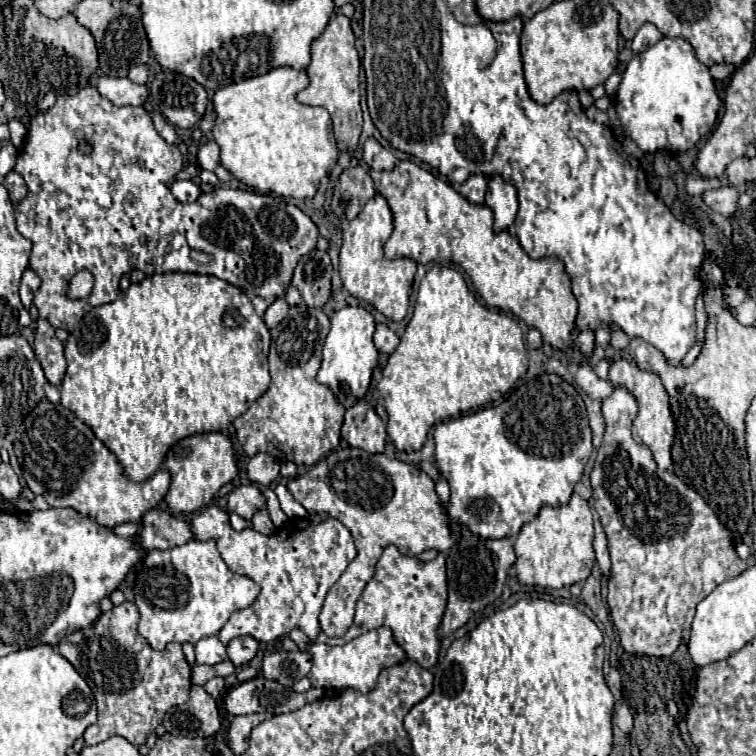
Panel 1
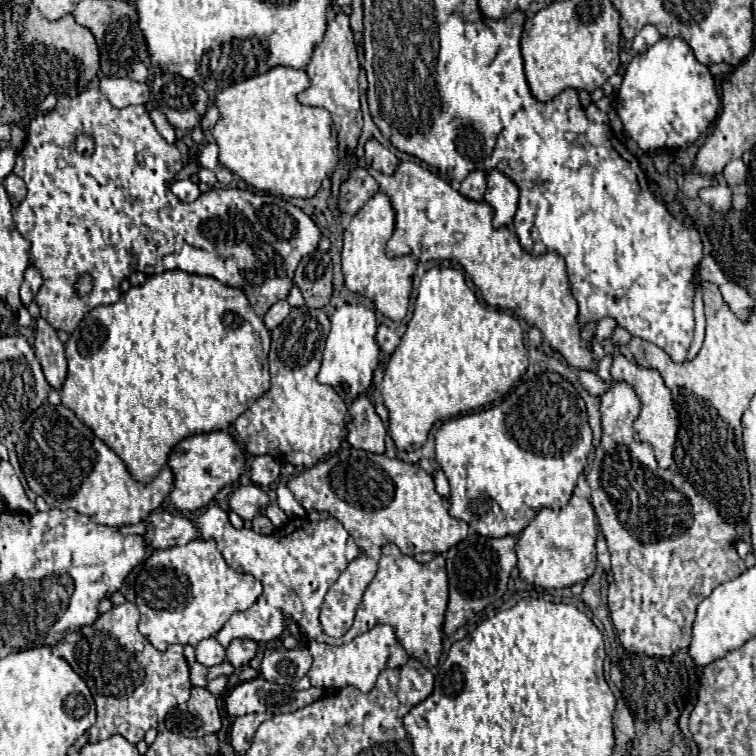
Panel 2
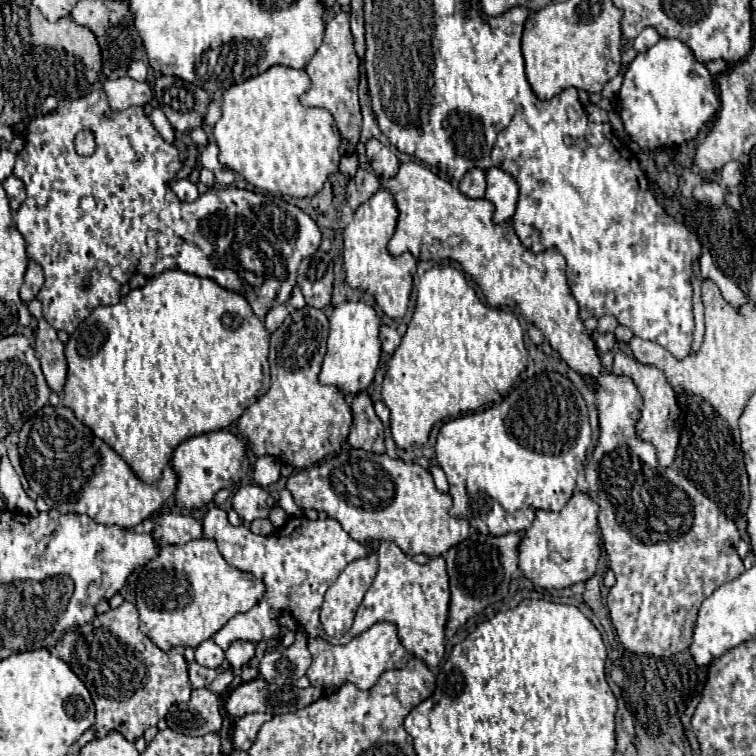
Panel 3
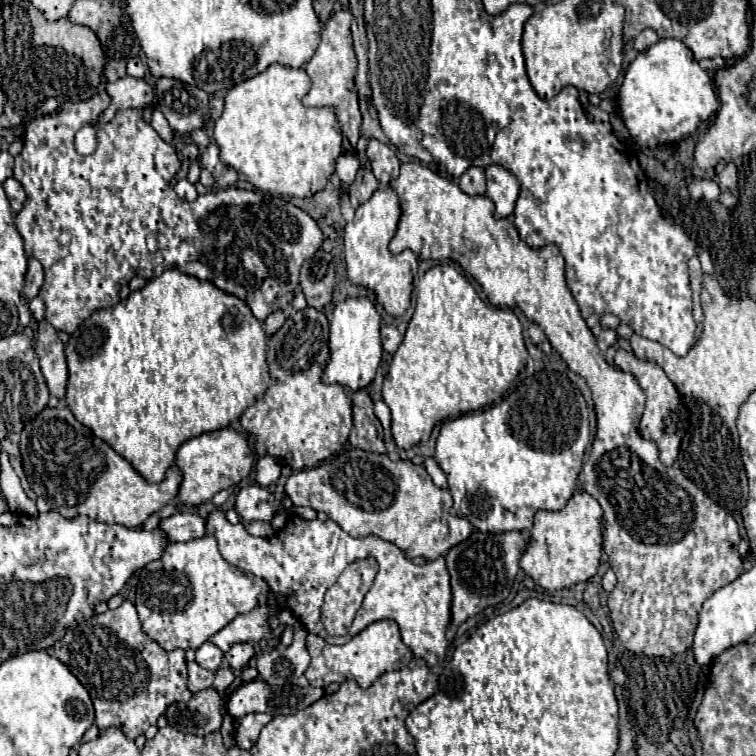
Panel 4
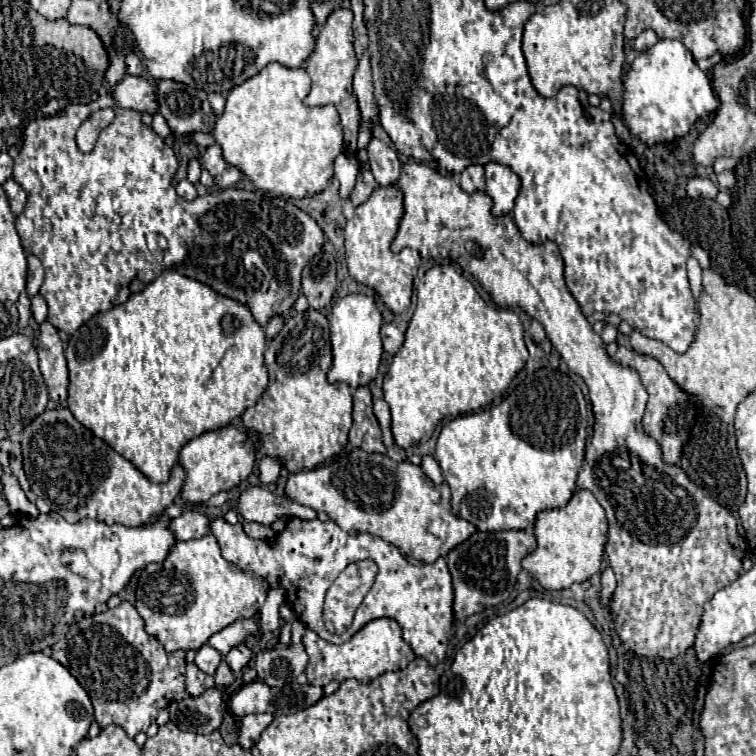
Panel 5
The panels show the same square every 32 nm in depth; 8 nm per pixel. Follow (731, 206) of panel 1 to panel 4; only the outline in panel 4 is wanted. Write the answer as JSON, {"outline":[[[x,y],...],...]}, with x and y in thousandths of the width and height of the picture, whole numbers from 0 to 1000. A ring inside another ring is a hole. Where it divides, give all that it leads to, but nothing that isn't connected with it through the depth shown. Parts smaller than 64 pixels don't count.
{"outline":[[[915,238],[915,243],[910,246],[910,254],[918,265],[939,265],[947,267],[952,259],[952,249],[947,241],[942,238]]]}

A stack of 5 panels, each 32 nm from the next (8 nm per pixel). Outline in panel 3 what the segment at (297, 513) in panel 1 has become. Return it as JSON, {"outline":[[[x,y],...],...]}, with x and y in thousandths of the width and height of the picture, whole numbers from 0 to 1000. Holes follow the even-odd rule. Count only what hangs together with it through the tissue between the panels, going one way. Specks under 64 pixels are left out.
{"outline":[[[373,646],[370,648],[370,672],[381,680],[381,683],[394,683],[394,680],[399,680],[399,672],[394,672],[392,667],[389,667],[389,661],[386,661],[386,656],[384,656],[384,651],[378,648],[378,646]]]}

